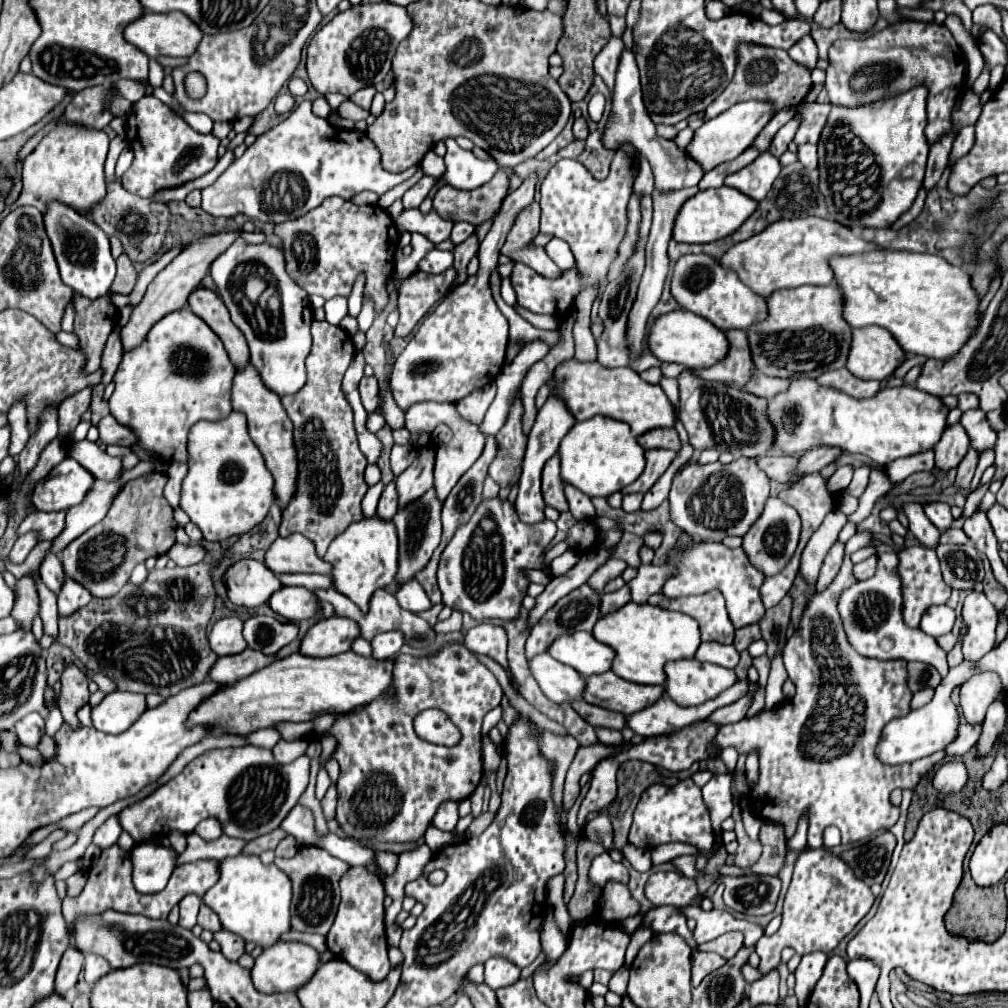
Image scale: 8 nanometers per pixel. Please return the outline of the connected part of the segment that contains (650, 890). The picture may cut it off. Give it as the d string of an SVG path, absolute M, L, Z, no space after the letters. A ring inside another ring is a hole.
M659 871L649 877L645 893L655 907L659 905L687 907L699 891L695 879L687 879L675 871Z

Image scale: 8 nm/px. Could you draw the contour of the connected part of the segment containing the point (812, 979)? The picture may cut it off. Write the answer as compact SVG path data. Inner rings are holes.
M809 953L809 955L803 955L799 967L795 969L795 995L799 999L799 1005L805 1005L815 983L819 981L821 977L821 971L825 967L825 961L827 961L827 955L825 953Z

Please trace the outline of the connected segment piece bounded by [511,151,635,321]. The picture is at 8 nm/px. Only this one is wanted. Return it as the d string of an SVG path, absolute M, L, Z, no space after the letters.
M619 151L613 159L609 177L603 181L581 169L581 163L575 159L561 159L551 167L540 185L540 231L569 243L575 257L575 267L563 271L563 275L557 279L547 279L527 265L517 263L511 273L511 283L519 305L533 313L551 315L563 321L583 287L599 285L603 279L607 279L609 267L617 257L617 249L627 229L627 201L631 197L633 179L635 173L631 163Z

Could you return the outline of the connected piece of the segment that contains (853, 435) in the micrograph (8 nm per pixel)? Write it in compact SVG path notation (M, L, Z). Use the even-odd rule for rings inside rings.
M797 379L785 393L769 401L769 419L777 431L775 449L803 453L817 445L833 445L847 453L861 453L875 465L933 449L947 429L947 415L949 407L941 397L909 385L885 387L871 399L853 399L833 387L821 387L813 379Z

